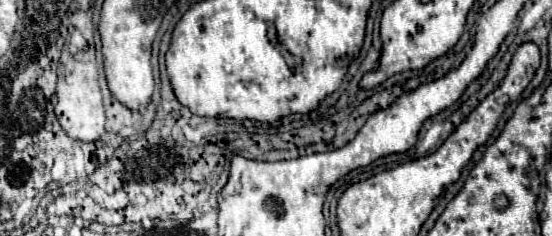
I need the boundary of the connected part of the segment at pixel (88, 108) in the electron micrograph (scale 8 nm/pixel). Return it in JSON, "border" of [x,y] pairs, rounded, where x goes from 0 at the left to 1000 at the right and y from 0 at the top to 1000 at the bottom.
{"border":[[[129,216],[111,225],[103,419],[107,428],[100,445],[100,496],[129,589],[168,606],[190,564],[190,462],[183,428],[183,377],[176,343],[176,275],[172,275],[168,225],[165,225],[165,250],[154,250],[154,258],[136,250]]]}

